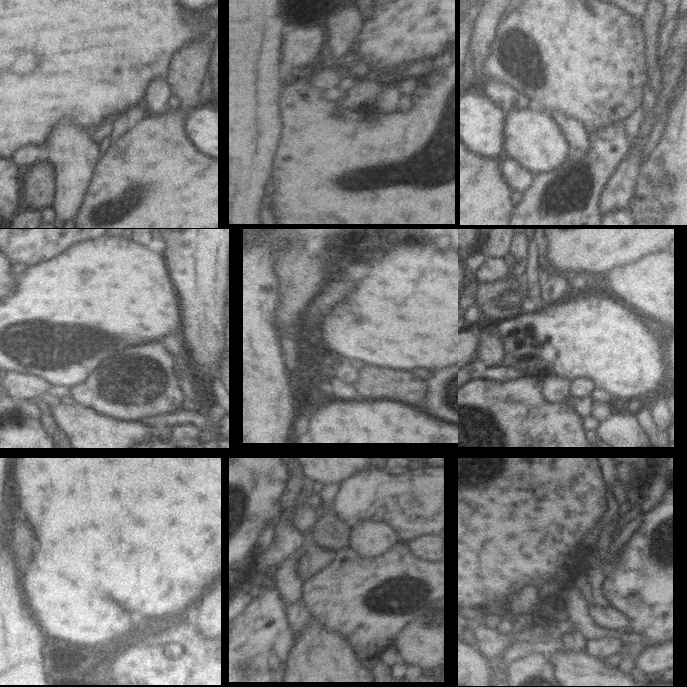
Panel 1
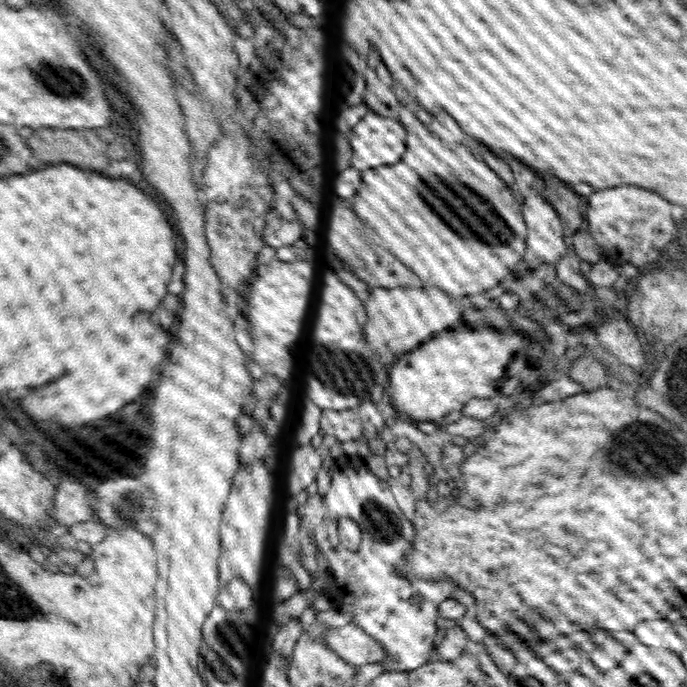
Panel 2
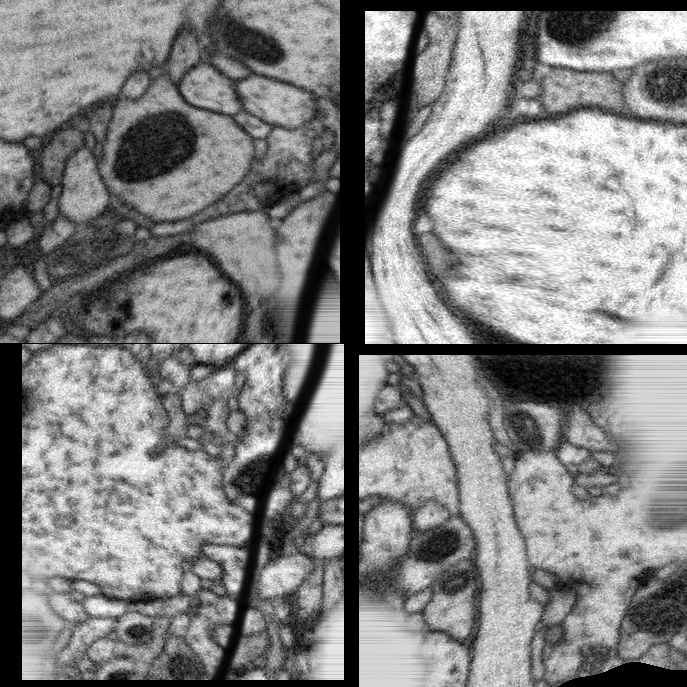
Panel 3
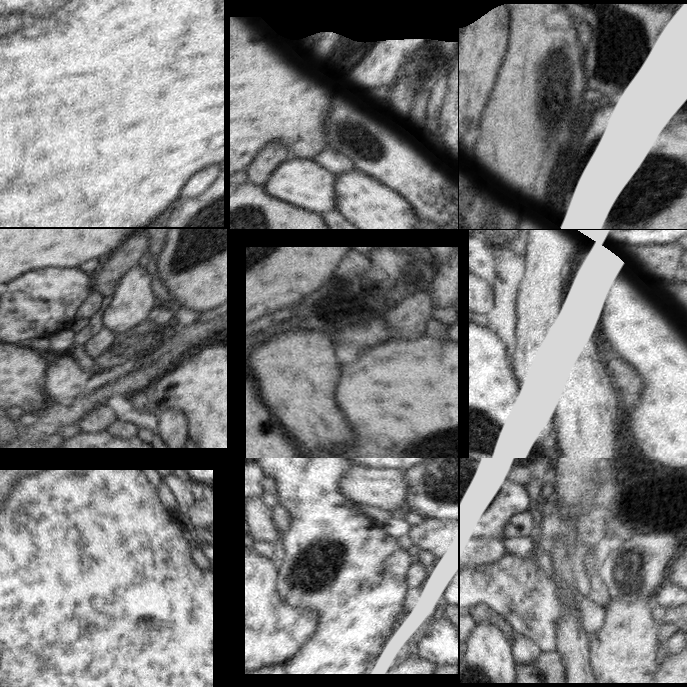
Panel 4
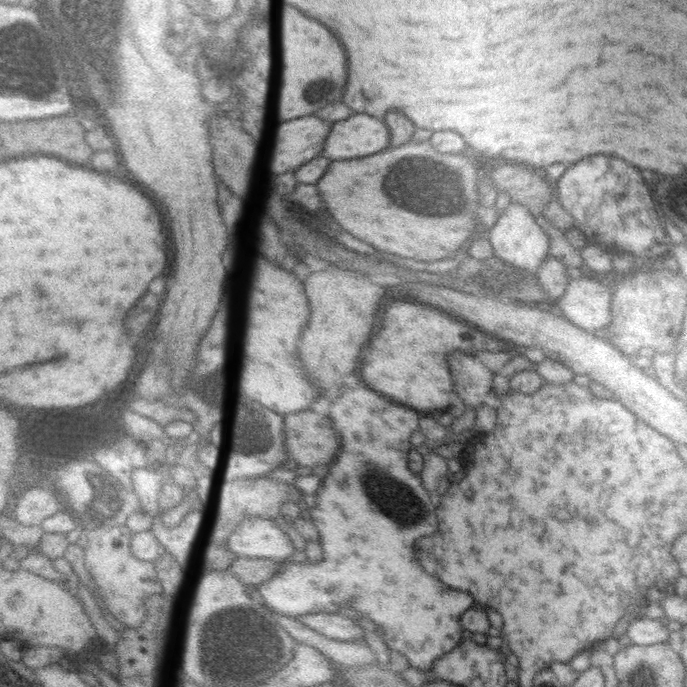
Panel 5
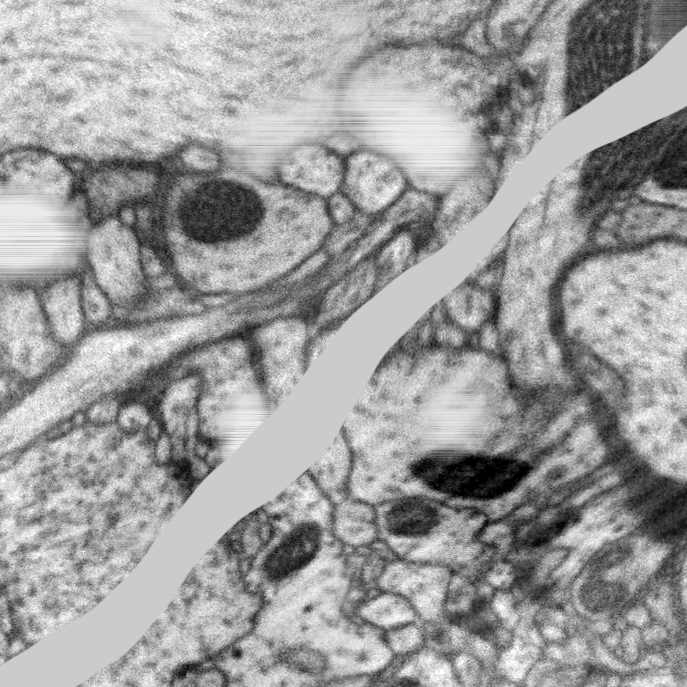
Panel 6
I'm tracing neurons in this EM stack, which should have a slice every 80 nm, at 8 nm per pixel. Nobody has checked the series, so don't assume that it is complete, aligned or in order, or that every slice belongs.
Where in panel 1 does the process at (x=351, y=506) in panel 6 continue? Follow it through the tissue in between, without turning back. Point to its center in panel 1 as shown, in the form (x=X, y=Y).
(x=26, y=386)

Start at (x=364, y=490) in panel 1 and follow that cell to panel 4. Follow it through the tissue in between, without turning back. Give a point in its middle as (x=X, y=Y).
(x=522, y=593)

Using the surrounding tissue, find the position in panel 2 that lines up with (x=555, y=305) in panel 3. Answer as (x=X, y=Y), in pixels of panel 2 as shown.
(x=96, y=366)

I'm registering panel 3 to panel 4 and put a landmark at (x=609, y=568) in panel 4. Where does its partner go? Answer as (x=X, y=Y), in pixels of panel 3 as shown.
(x=510, y=426)

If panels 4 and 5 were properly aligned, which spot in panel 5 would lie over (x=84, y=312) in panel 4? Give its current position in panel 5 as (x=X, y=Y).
(x=571, y=225)

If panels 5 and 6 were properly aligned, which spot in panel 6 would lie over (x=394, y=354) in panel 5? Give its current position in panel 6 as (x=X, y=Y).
(x=234, y=388)

